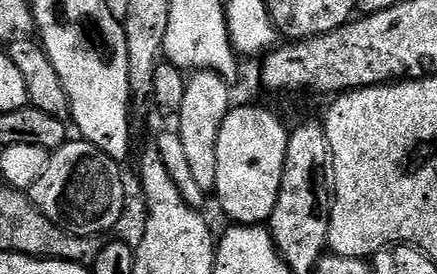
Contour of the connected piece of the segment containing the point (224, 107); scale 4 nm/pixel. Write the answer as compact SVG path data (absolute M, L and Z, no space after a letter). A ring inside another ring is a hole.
M208 70L194 71L187 78L185 100L181 100L181 108L177 115L177 133L181 136L181 145L185 148L185 157L189 169L193 172L193 180L205 192L215 189L217 180L217 136L221 132L221 124L225 116L233 109L231 102L232 87L220 74Z

